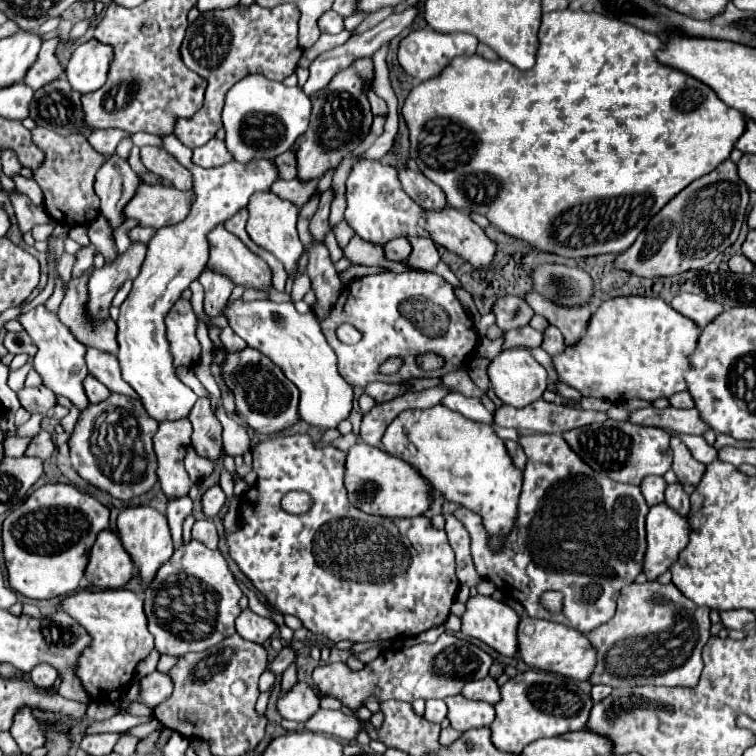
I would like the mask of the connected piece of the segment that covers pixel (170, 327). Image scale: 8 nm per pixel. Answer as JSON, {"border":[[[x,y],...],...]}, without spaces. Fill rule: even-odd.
{"border":[[[179,299],[167,313],[167,339],[171,343],[175,367],[193,367],[199,361],[197,317],[187,299]]]}

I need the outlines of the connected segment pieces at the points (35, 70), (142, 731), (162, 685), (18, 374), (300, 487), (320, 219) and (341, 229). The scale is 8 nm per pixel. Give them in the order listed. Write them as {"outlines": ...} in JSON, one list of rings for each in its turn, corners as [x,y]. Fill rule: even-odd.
{"outlines":[[[[49,39],[41,45],[41,51],[37,55],[37,61],[33,63],[33,67],[29,67],[29,71],[25,73],[25,79],[23,83],[27,87],[31,87],[33,91],[35,89],[41,89],[45,83],[57,79],[63,75],[63,69],[59,65],[59,59],[55,55],[55,49],[57,49],[59,41],[57,39]]],[[[153,718],[150,722],[138,725],[126,733],[143,738],[158,729],[158,722],[157,719]]],[[[153,671],[149,675],[145,675],[139,681],[139,703],[147,705],[147,707],[157,707],[161,701],[165,701],[173,691],[173,683],[165,673]]],[[[28,362],[25,367],[21,367],[19,371],[11,371],[9,373],[9,387],[17,393],[21,387],[23,387],[23,383],[25,383],[25,377],[27,377],[27,373],[31,369],[33,369],[32,362]]],[[[273,435],[269,439],[263,439],[259,443],[255,443],[251,447],[251,455],[253,455],[253,471],[257,473],[257,481],[255,485],[251,485],[241,497],[239,497],[239,527],[237,531],[227,531],[225,539],[227,539],[227,547],[229,547],[229,555],[231,559],[239,565],[239,569],[243,571],[243,575],[255,585],[255,589],[265,595],[269,607],[273,607],[275,611],[281,611],[283,615],[297,615],[305,627],[315,633],[321,635],[333,643],[339,641],[353,641],[353,643],[365,643],[365,641],[389,641],[389,639],[409,639],[415,637],[431,627],[443,625],[447,615],[451,613],[451,605],[455,601],[457,589],[459,589],[459,581],[455,577],[455,557],[453,557],[453,549],[447,541],[447,533],[439,531],[431,525],[431,521],[425,515],[419,517],[397,517],[397,519],[389,519],[389,517],[377,517],[377,515],[367,515],[363,511],[357,511],[355,507],[351,507],[347,495],[345,495],[345,485],[343,485],[343,477],[345,477],[345,457],[347,453],[333,447],[333,445],[325,445],[325,447],[317,447],[315,441],[309,435]],[[289,491],[307,491],[313,497],[313,507],[309,513],[305,515],[289,515],[281,509],[281,497]]],[[[331,189],[325,191],[319,199],[319,209],[315,211],[311,223],[309,223],[309,231],[311,231],[311,237],[315,243],[323,243],[325,241],[325,235],[331,231],[329,229],[329,203],[333,199],[333,193]]],[[[345,219],[341,221],[341,223],[337,223],[335,225],[335,229],[333,229],[333,233],[335,233],[335,237],[337,237],[337,243],[339,243],[339,247],[343,249],[347,243],[349,243],[349,239],[355,235],[355,231],[345,223]]]]}

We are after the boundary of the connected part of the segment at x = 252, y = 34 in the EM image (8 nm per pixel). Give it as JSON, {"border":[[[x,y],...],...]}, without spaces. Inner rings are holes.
{"border":[[[257,3],[243,7],[235,5],[229,9],[215,9],[199,15],[189,27],[181,45],[181,59],[185,67],[201,75],[209,85],[205,91],[203,107],[189,119],[177,119],[175,135],[185,147],[201,147],[223,127],[221,109],[225,93],[243,77],[261,73],[267,79],[283,81],[289,77],[303,51],[297,45],[297,21],[299,11],[295,5],[285,3],[273,9],[259,7]]]}

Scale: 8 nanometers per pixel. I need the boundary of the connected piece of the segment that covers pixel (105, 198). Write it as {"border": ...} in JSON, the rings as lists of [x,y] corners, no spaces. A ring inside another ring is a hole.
{"border":[[[117,153],[107,159],[105,165],[97,171],[95,177],[95,193],[101,199],[101,215],[105,215],[111,227],[119,227],[123,219],[123,207],[135,195],[139,185],[139,177],[133,173],[129,163],[121,159]]]}

